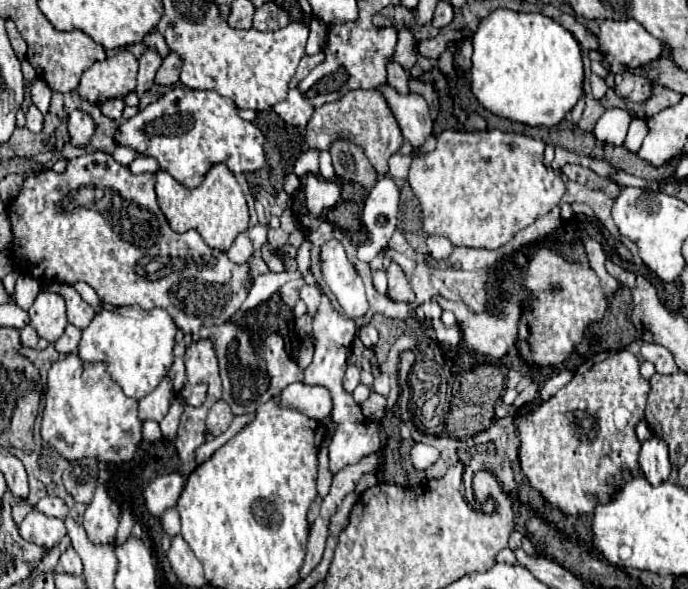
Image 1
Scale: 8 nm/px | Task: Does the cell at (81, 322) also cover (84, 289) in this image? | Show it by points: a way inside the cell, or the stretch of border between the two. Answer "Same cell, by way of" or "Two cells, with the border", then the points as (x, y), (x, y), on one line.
Two cells, with the border (72, 285), (80, 293), (80, 296), (82, 296), (82, 298), (88, 304), (91, 304), (97, 310), (97, 312)

